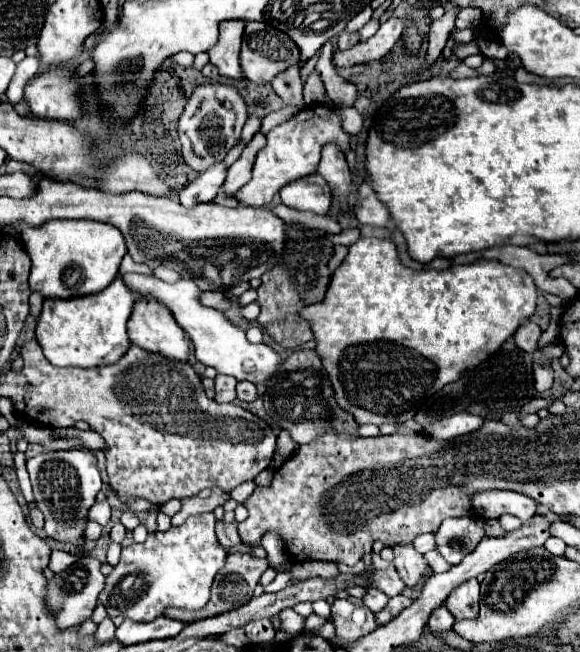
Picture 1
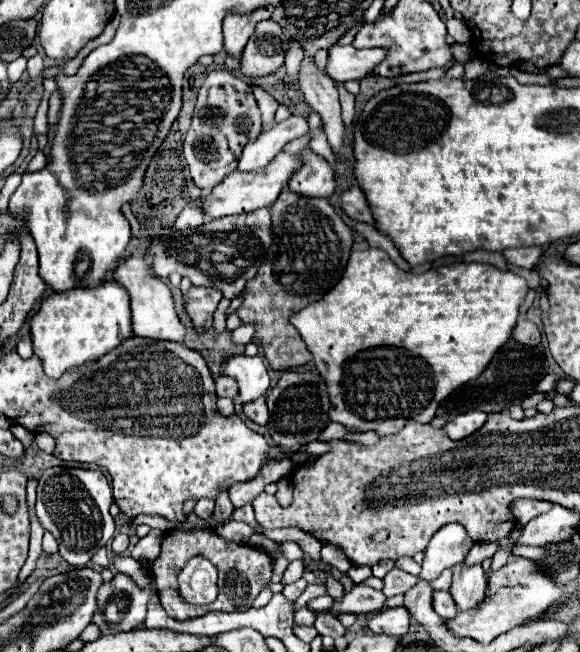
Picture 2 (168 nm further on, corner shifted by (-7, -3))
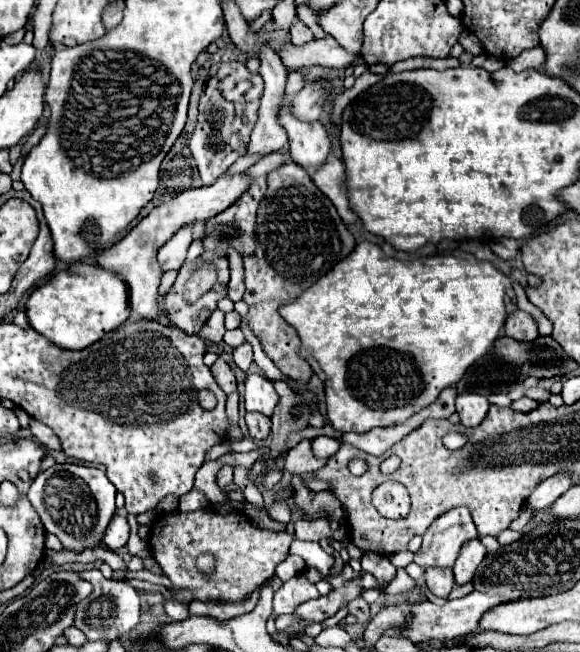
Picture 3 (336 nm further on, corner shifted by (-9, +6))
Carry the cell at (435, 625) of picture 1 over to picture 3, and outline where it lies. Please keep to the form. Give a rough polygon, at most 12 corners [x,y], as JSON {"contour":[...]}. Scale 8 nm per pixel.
{"contour":[[429,567],[425,585],[437,597],[449,599],[455,587],[451,569]]}

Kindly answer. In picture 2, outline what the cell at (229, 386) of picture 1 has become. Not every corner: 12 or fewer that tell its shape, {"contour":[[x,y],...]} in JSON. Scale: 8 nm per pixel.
{"contour":[[229,376],[215,380],[215,392],[221,398],[239,394],[237,382]]}

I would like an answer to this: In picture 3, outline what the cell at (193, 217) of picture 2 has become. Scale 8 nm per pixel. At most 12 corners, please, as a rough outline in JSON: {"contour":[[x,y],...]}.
{"contour":[[185,225],[159,249],[163,271],[179,269],[191,245],[193,225]]}

